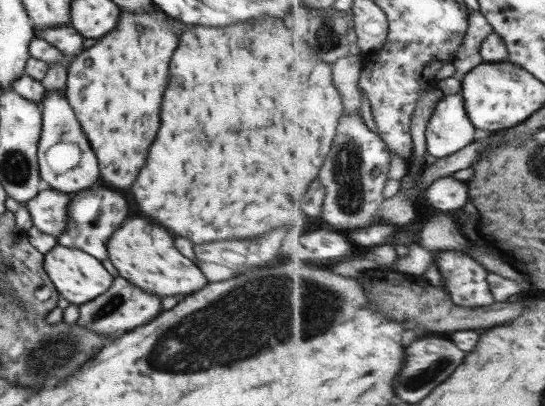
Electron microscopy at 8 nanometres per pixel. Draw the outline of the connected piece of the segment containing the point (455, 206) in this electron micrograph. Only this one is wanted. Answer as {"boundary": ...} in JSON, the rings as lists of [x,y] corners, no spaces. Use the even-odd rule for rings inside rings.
{"boundary":[[[451,176],[443,177],[426,188],[425,200],[435,208],[449,213],[465,208],[470,200],[471,187],[468,181]]]}

